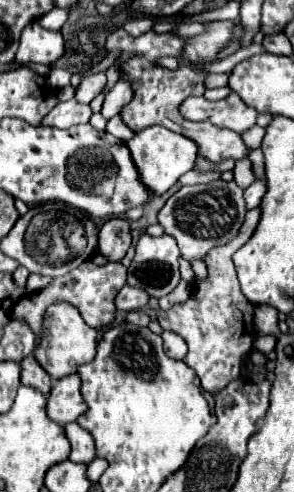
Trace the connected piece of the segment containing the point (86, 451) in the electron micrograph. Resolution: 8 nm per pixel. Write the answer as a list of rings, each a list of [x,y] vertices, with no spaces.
[[[67,423],[65,425],[65,435],[71,443],[71,453],[69,453],[69,461],[73,463],[89,463],[95,455],[93,455],[93,437],[81,429],[77,423]]]

